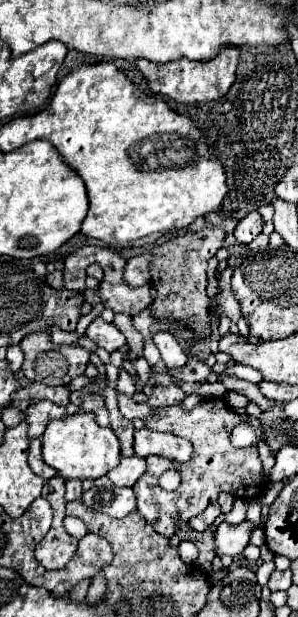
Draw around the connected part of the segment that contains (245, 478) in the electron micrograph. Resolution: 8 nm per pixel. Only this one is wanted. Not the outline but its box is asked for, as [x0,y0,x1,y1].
[133,399,267,537]

